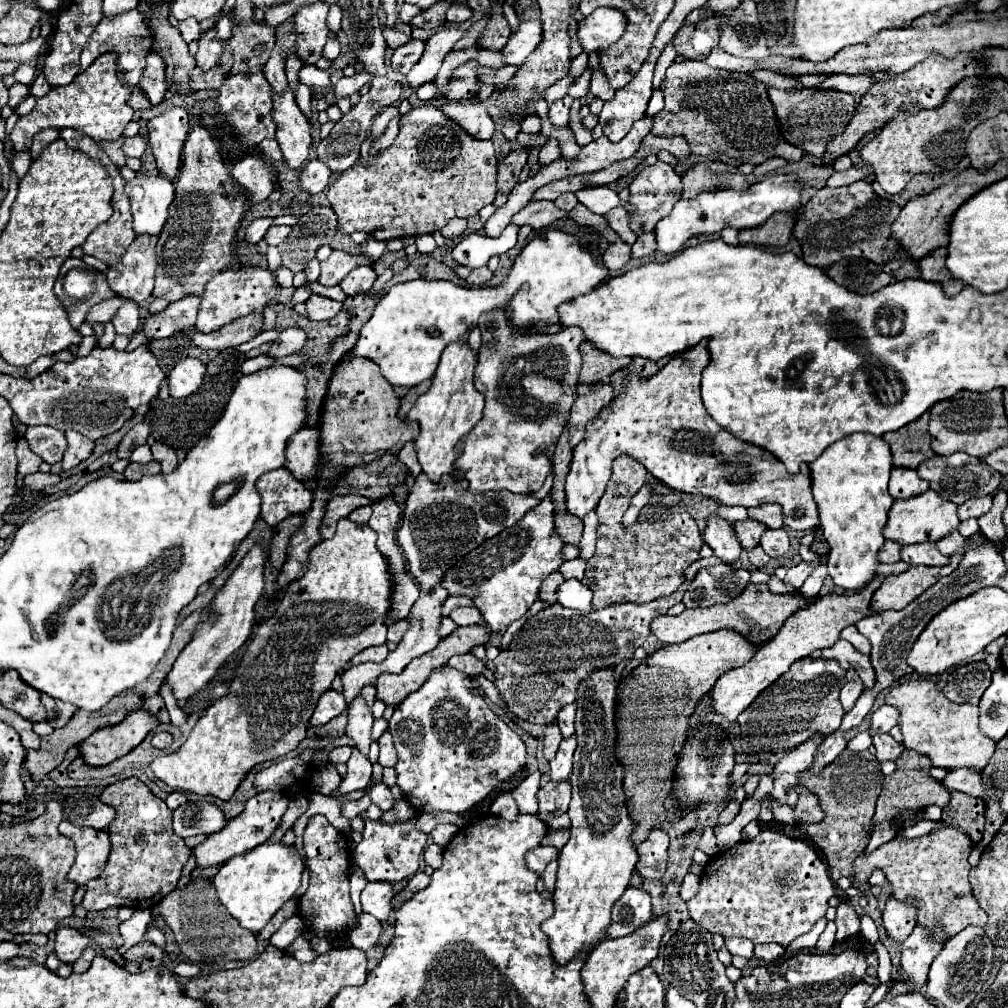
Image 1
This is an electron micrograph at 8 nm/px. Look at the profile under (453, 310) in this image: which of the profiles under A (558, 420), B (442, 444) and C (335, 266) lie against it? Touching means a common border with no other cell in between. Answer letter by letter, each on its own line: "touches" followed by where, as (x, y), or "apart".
A: touches (508, 323)
B: touches (441, 354)
C: apart

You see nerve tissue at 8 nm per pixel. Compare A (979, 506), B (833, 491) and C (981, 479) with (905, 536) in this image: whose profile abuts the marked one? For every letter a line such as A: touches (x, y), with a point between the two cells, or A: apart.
A: touches (957, 513)
B: touches (887, 520)
C: touches (943, 496)

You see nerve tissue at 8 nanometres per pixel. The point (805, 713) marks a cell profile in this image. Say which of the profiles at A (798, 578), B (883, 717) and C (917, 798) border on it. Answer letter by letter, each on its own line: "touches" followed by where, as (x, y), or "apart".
A: apart
B: apart
C: apart

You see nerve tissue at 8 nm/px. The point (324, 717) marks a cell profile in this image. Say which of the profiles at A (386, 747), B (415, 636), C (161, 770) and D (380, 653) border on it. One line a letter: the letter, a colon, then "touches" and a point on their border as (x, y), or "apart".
A: apart
B: touches (344, 698)
C: touches (315, 706)
D: apart

